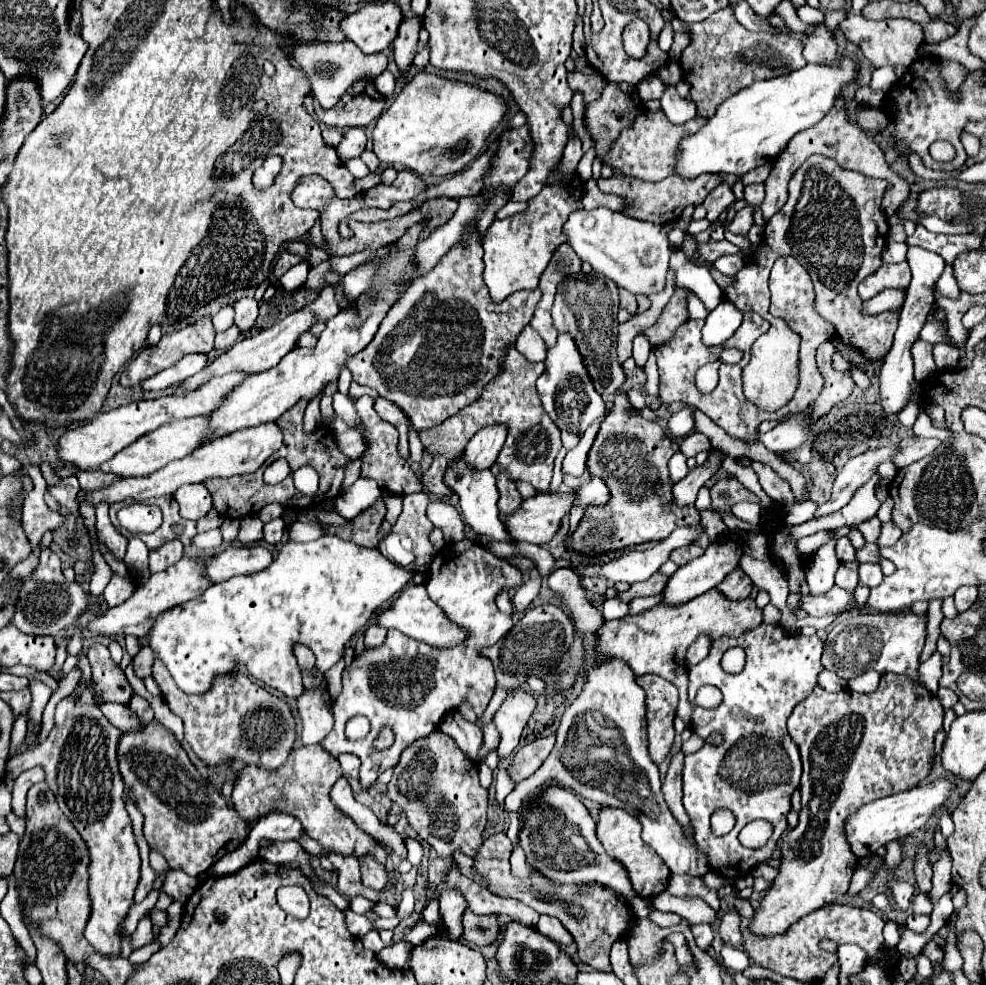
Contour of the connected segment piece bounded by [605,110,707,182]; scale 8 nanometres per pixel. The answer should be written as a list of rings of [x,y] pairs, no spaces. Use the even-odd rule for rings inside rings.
[[[661,110],[643,112],[641,116],[635,118],[633,126],[623,130],[621,136],[615,140],[609,154],[605,156],[605,164],[623,170],[623,174],[627,176],[635,176],[641,180],[651,180],[651,182],[663,180],[675,174],[675,148],[679,148],[679,140],[683,140],[683,136],[689,136],[691,132],[697,132],[701,124],[707,124],[707,118],[697,116],[681,126],[673,126]]]

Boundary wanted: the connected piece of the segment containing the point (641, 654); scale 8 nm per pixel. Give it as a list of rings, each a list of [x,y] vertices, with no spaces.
[[[719,590],[705,592],[703,596],[697,596],[695,600],[689,600],[681,606],[657,606],[647,610],[641,616],[625,616],[619,620],[605,622],[605,626],[599,630],[597,640],[597,652],[603,656],[617,656],[623,658],[635,672],[635,676],[641,674],[659,674],[661,678],[675,684],[679,690],[679,706],[677,716],[691,724],[691,710],[693,704],[687,700],[687,666],[685,666],[685,654],[687,648],[701,636],[707,634],[711,640],[733,636],[739,638],[747,630],[753,630],[761,624],[761,610],[755,606],[755,600],[743,598],[743,600],[727,600],[727,596],[719,596]]]

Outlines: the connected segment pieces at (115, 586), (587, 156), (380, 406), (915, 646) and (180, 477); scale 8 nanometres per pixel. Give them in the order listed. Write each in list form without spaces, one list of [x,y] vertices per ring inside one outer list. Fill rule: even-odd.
[[[113,574],[111,582],[107,584],[105,592],[101,594],[103,602],[105,602],[107,606],[119,606],[119,604],[123,604],[123,602],[125,602],[133,592],[135,592],[133,584],[135,584],[133,578],[127,580],[127,578],[121,578],[121,576]]]
[[[591,148],[589,152],[583,154],[583,158],[581,158],[579,166],[577,166],[577,176],[579,176],[579,180],[591,178],[591,162],[593,162],[593,158],[595,158],[595,148]]]
[[[385,398],[375,400],[375,410],[383,420],[391,422],[399,430],[399,452],[407,460],[409,458],[409,428],[411,428],[409,416],[399,406],[395,406],[393,402]]]
[[[895,612],[895,614],[849,614],[837,620],[825,640],[823,648],[823,668],[833,670],[837,676],[849,680],[867,670],[875,670],[879,674],[899,672],[913,680],[917,686],[921,684],[919,676],[919,656],[925,644],[925,620],[913,612]],[[871,644],[875,650],[869,650]]]
[[[271,422],[271,424],[259,424],[255,428],[245,428],[239,432],[233,432],[231,436],[221,436],[219,440],[213,440],[199,450],[195,450],[191,456],[183,460],[171,462],[167,468],[161,468],[149,476],[141,478],[123,478],[121,482],[101,488],[93,494],[87,494],[87,500],[97,506],[99,502],[121,502],[125,498],[135,498],[135,500],[147,500],[163,494],[175,494],[175,490],[183,484],[193,484],[193,482],[203,482],[213,476],[237,476],[237,474],[251,474],[255,472],[273,452],[277,452],[283,446],[283,430]]]

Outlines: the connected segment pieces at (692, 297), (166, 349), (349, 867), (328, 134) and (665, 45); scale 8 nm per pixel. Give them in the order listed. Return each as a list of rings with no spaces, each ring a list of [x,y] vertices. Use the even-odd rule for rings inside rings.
[[[689,292],[689,294],[687,294],[687,312],[689,312],[689,318],[691,318],[691,320],[707,318],[707,310],[705,310],[703,302],[699,300],[699,296],[697,296],[695,292]]]
[[[209,316],[199,318],[197,324],[187,326],[187,328],[183,328],[183,330],[175,330],[175,332],[163,336],[157,346],[141,350],[141,352],[129,362],[129,366],[123,370],[119,384],[121,384],[121,386],[135,388],[135,386],[139,386],[143,380],[155,376],[157,372],[161,372],[161,370],[165,370],[165,368],[169,368],[169,366],[173,366],[177,360],[181,360],[181,358],[183,358],[185,354],[189,354],[189,352],[211,352],[211,350],[213,350],[213,338],[215,338],[215,334],[213,334],[211,318],[209,318]]]
[[[327,854],[333,862],[333,866],[339,870],[339,882],[337,882],[337,890],[347,896],[347,898],[353,898],[353,896],[365,896],[369,894],[369,888],[365,888],[361,884],[361,874],[359,874],[359,860],[349,856],[339,856],[339,854]]]
[[[335,128],[323,130],[323,140],[325,140],[325,144],[337,148],[341,144],[341,140],[343,140],[343,132],[341,130],[335,130]]]
[[[665,24],[665,28],[661,30],[661,34],[659,34],[659,48],[663,50],[663,52],[667,52],[669,48],[671,48],[673,44],[673,28],[671,28],[671,24]]]

